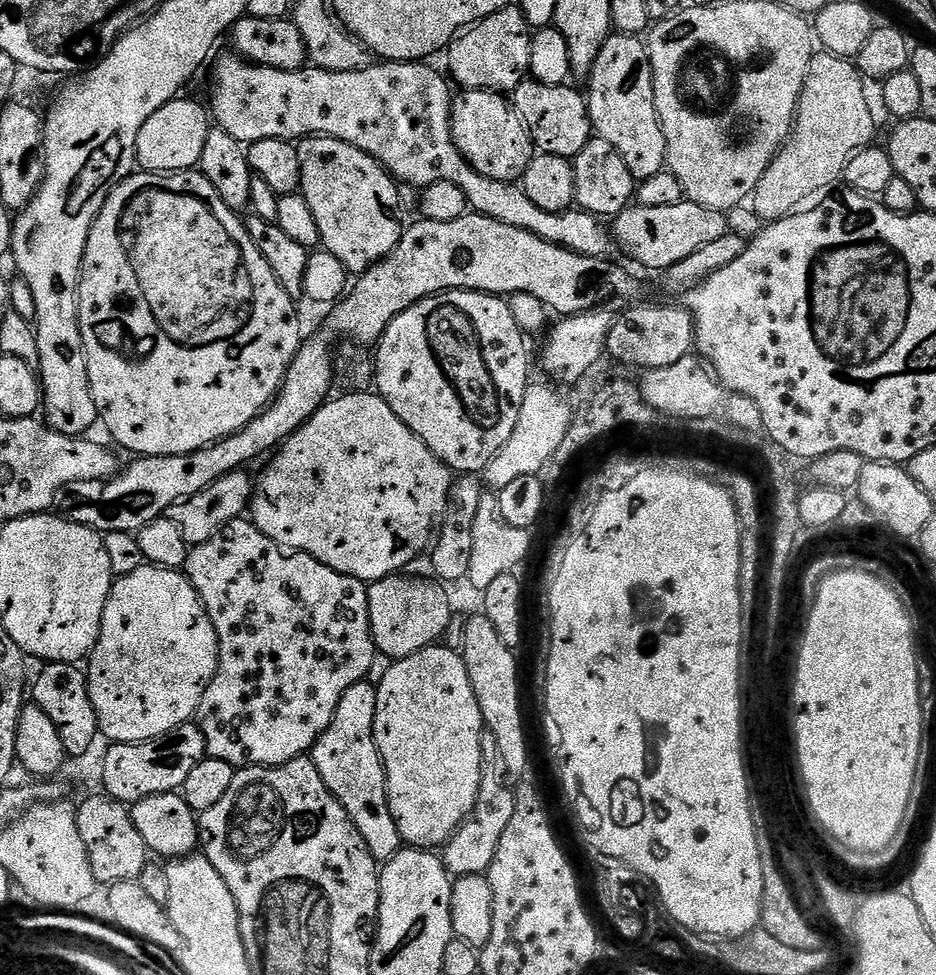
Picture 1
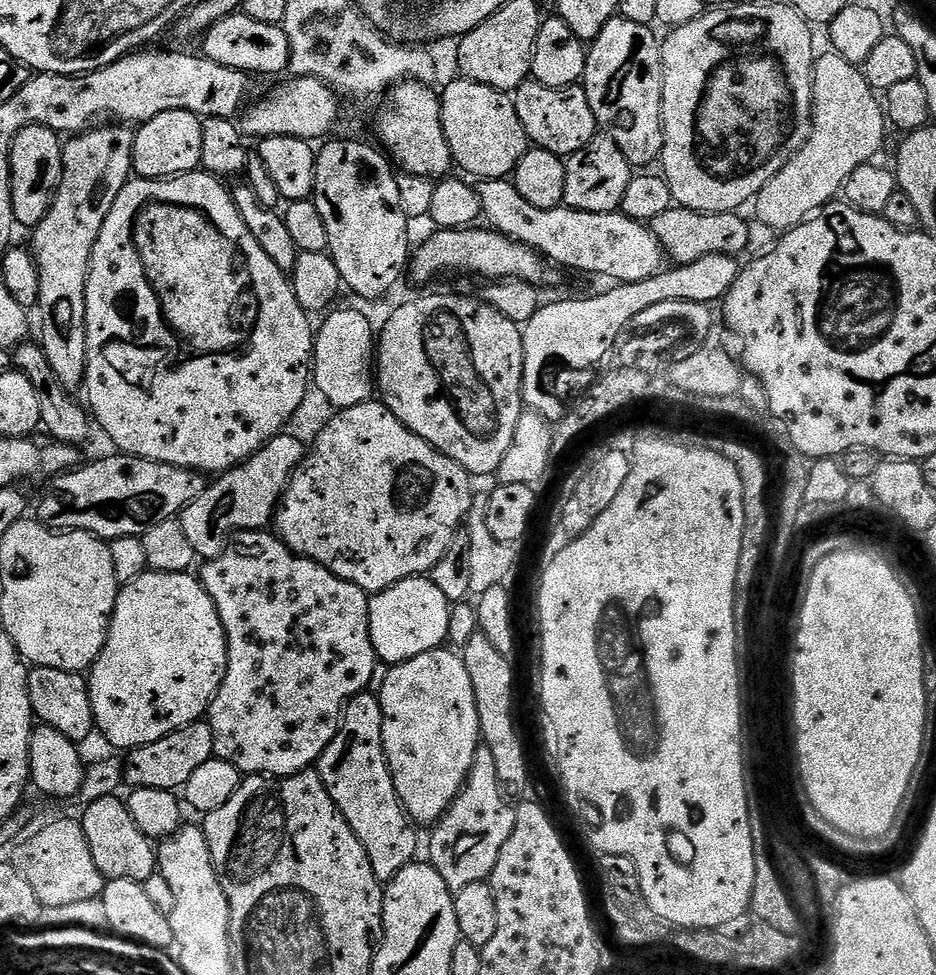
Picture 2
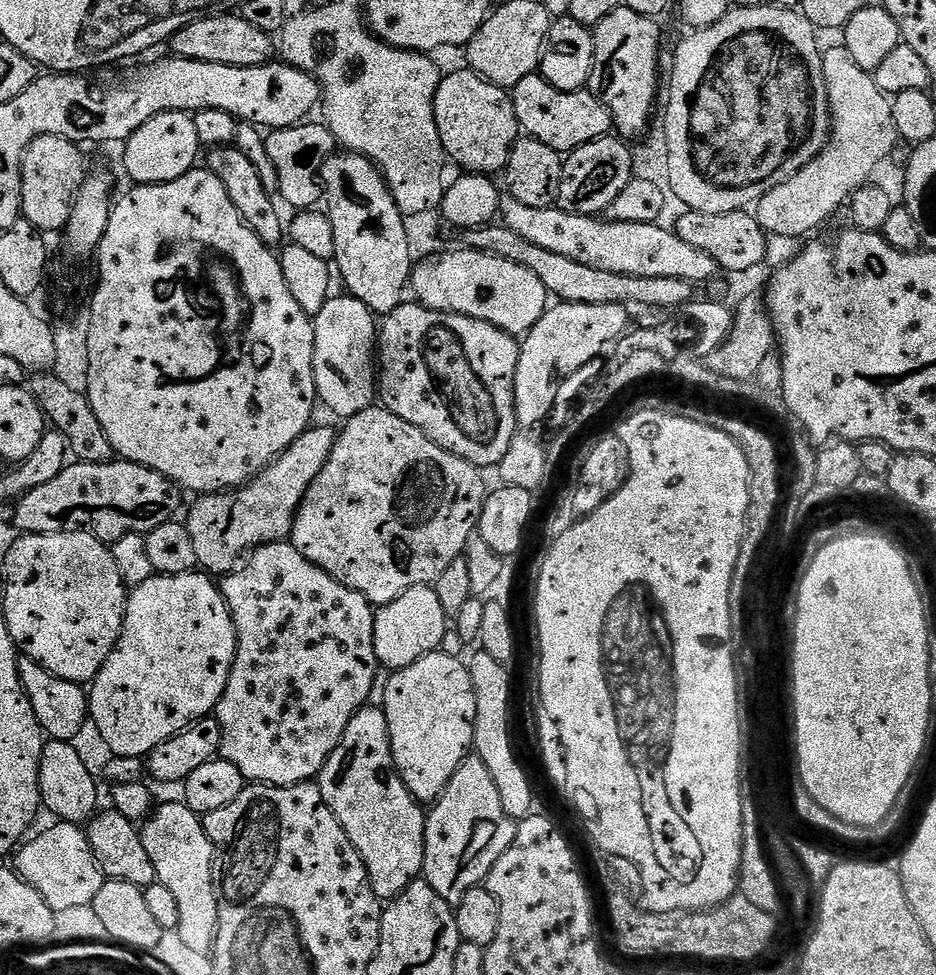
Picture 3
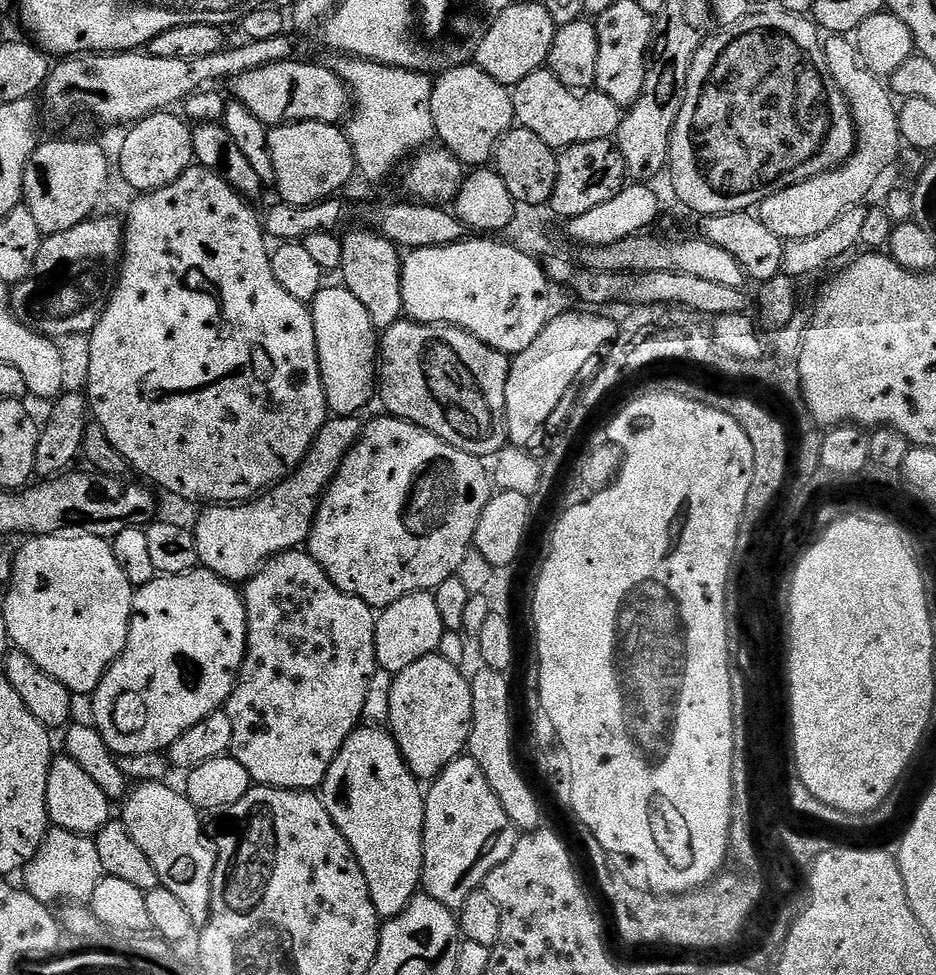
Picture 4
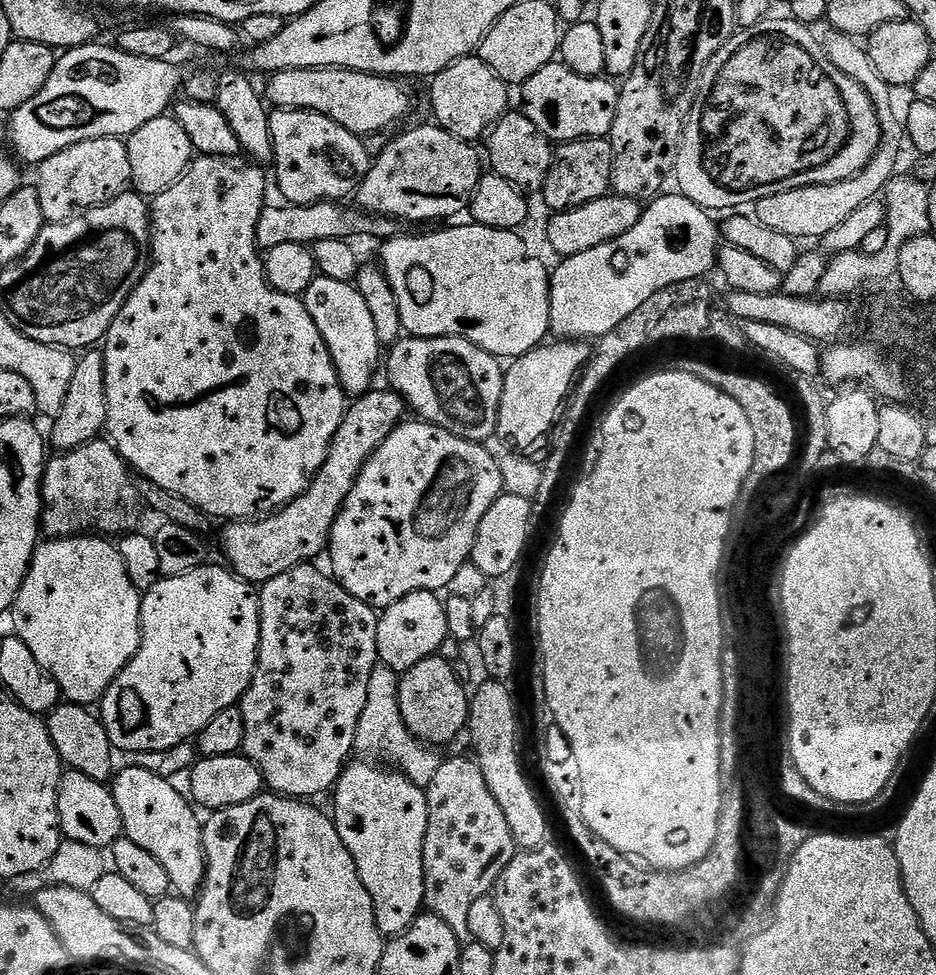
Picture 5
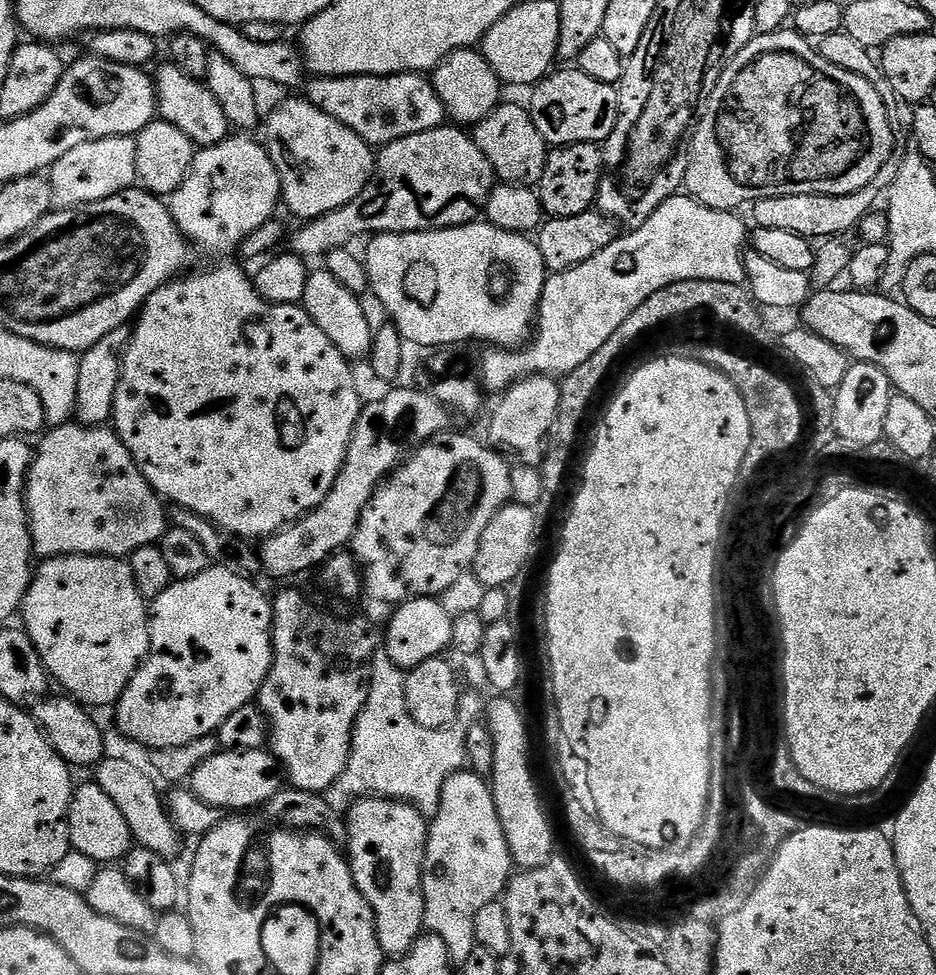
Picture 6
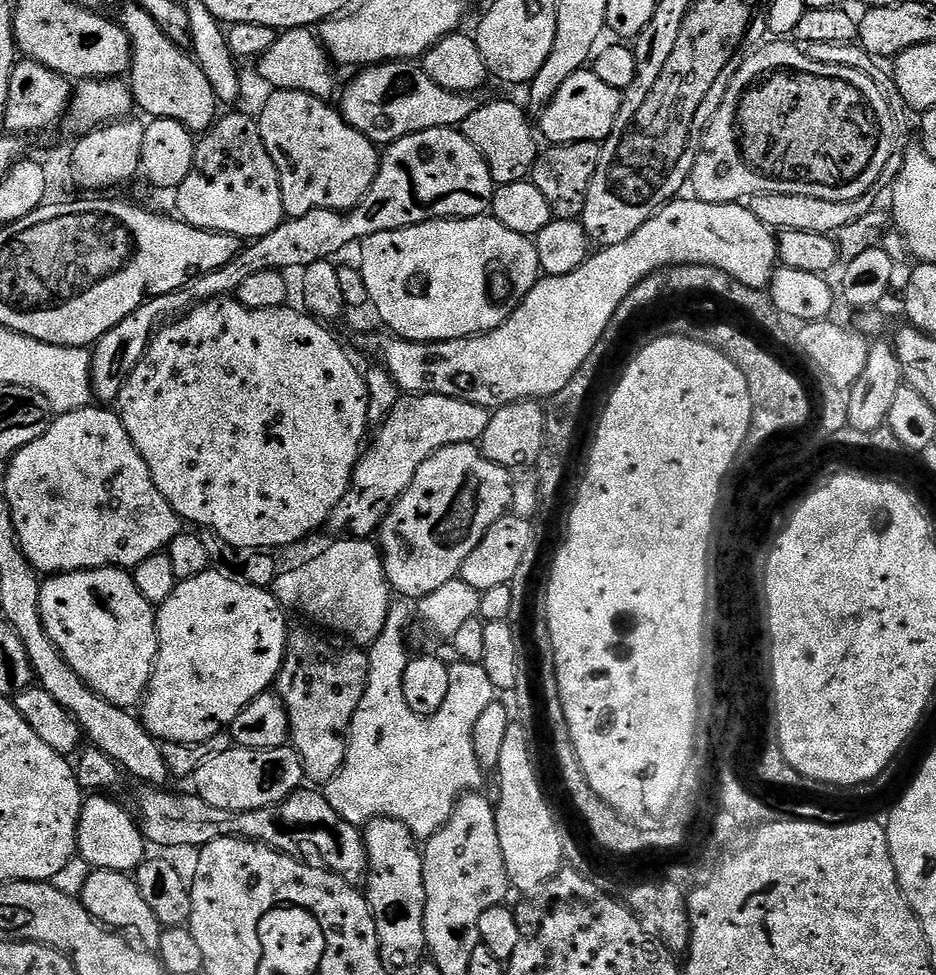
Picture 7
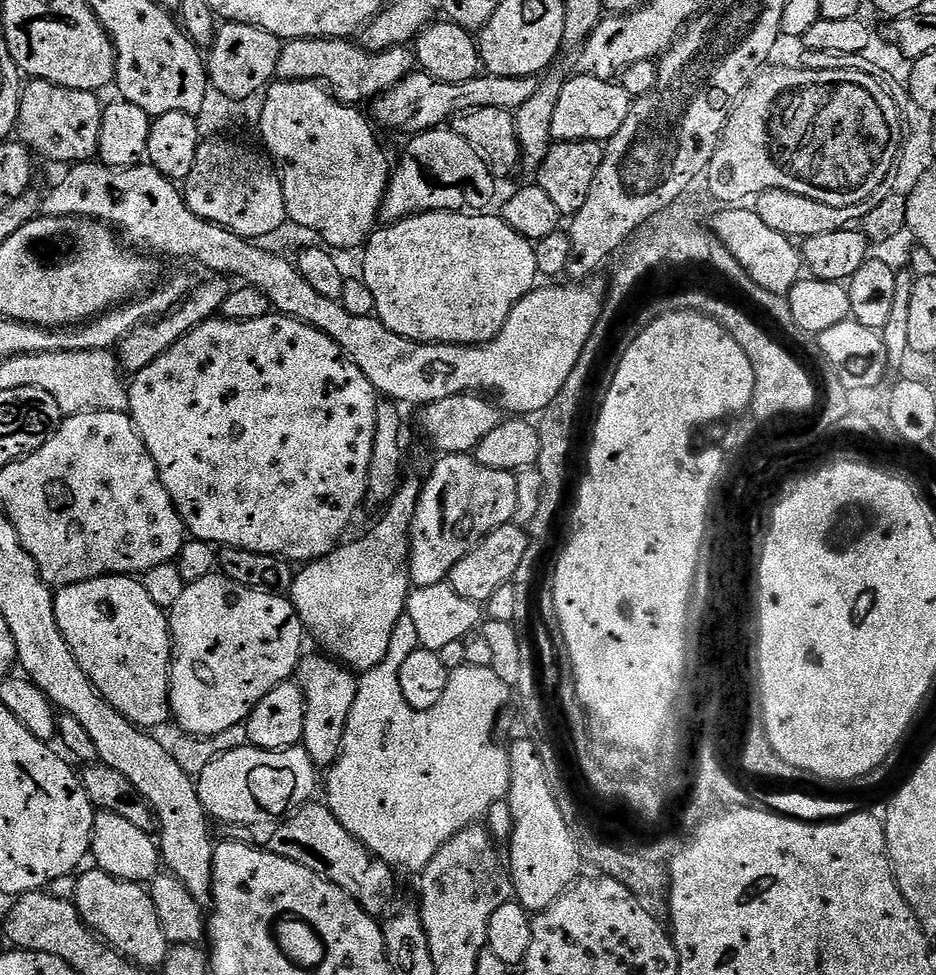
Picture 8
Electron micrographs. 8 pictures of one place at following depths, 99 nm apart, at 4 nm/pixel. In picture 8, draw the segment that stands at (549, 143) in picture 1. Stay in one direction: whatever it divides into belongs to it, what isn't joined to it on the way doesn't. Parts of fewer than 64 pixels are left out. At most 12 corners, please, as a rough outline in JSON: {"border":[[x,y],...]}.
{"border":[[576,74],[554,106],[553,141],[608,141],[633,97]]}

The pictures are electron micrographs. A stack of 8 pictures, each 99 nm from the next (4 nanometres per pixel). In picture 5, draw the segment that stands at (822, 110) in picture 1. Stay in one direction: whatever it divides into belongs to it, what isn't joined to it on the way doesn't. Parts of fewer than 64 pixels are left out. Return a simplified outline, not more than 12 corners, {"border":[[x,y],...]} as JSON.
{"border":[[828,30],[830,66],[868,92],[880,144],[846,182],[757,200],[762,226],[819,241],[897,175],[906,132],[857,37]]}

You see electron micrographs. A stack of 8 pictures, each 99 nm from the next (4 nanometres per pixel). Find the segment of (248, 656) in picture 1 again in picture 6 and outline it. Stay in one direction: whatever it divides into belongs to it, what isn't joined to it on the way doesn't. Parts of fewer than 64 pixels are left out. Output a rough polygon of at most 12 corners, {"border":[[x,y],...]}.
{"border":[[272,600],[258,707],[289,785],[346,770],[376,628]]}

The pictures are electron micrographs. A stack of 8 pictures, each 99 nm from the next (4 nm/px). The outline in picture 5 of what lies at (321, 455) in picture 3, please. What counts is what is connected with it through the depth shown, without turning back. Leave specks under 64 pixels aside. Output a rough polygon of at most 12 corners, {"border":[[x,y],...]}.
{"border":[[400,393],[347,405],[322,470],[263,518],[223,525],[227,567],[262,586],[315,561]]}

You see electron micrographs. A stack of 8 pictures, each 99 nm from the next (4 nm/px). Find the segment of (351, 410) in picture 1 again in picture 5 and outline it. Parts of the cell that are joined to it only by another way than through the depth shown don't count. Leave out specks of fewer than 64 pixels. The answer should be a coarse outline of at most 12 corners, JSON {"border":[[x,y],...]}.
{"border":[[419,418],[374,450],[330,572],[388,609],[471,561],[496,456]]}

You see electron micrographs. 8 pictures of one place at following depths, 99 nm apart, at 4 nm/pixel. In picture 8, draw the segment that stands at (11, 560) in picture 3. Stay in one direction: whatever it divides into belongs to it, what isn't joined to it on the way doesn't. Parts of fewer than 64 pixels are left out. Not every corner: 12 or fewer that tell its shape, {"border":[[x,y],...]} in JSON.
{"border":[[135,576],[55,593],[56,621],[101,696],[169,723],[172,634]]}

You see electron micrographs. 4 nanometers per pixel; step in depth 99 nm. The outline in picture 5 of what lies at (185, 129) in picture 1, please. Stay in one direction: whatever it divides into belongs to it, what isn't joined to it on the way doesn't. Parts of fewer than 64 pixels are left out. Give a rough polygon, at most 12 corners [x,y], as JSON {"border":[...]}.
{"border":[[172,114],[138,126],[126,143],[131,187],[155,198],[194,159]]}

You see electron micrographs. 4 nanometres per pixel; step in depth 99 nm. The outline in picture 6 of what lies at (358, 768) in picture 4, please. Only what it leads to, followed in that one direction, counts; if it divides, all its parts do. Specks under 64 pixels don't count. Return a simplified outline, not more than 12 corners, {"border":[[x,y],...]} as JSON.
{"border":[[383,796],[346,813],[352,877],[378,946],[425,931],[425,813]]}

